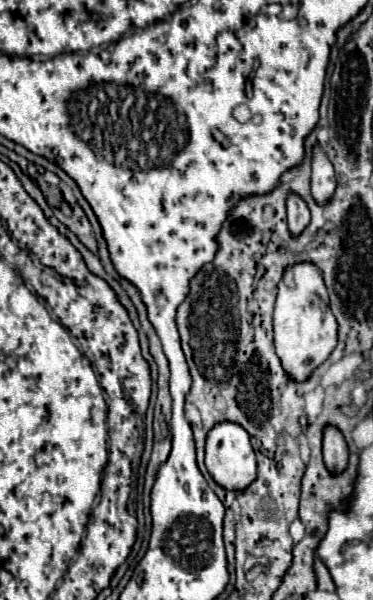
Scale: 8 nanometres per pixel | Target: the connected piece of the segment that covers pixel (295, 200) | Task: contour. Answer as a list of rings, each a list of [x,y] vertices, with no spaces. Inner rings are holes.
[[[296,192],[288,194],[286,210],[288,210],[288,230],[296,236],[296,234],[300,234],[308,226],[310,210],[308,210],[306,202]]]

